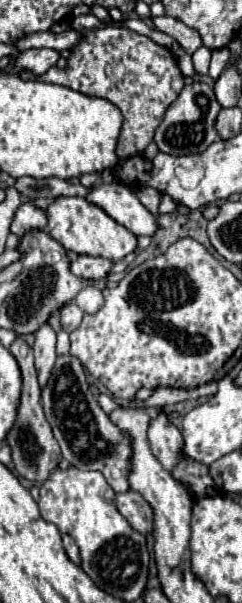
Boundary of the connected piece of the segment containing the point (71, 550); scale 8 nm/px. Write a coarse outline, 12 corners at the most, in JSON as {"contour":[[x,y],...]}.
{"contour":[[63,536],[63,548],[71,562],[81,564],[79,548],[71,536]]}

